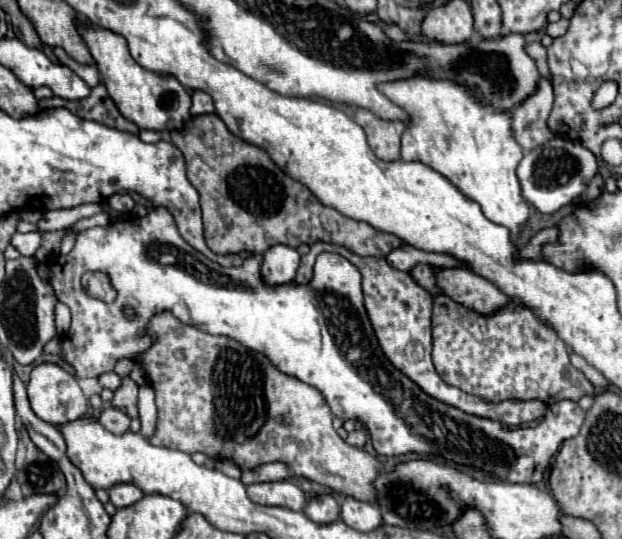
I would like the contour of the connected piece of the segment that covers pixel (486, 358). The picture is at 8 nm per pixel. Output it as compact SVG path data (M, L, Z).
M447 295L433 297L433 363L437 373L465 393L483 397L485 401L503 399L539 399L545 405L569 399L579 401L583 395L593 395L593 385L569 363L567 345L557 337L553 329L547 329L539 319L523 305L509 305L489 317L483 317L471 309L453 303Z

